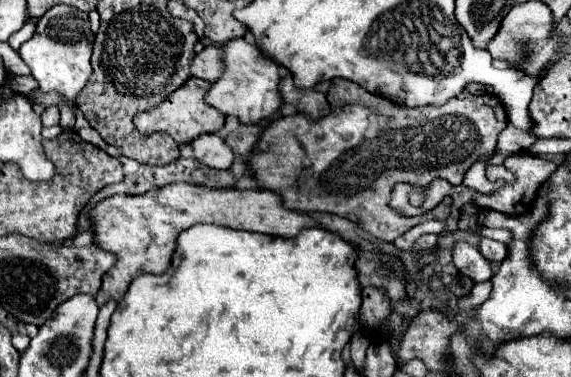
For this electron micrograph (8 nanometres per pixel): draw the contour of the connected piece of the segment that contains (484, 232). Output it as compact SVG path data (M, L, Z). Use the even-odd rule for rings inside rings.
M479 228L479 234L481 236L487 236L487 238L493 238L493 240L499 240L501 244L509 246L511 240L513 240L513 234L511 230L505 230L505 228L499 228L499 230L491 230L491 228Z

